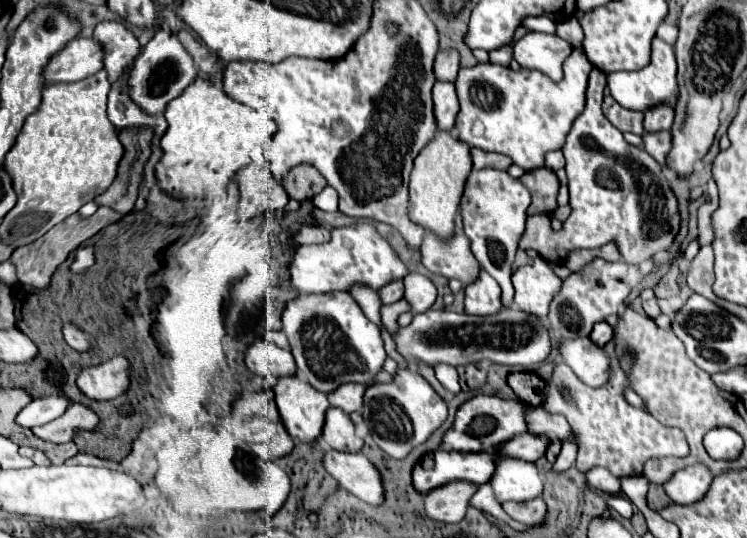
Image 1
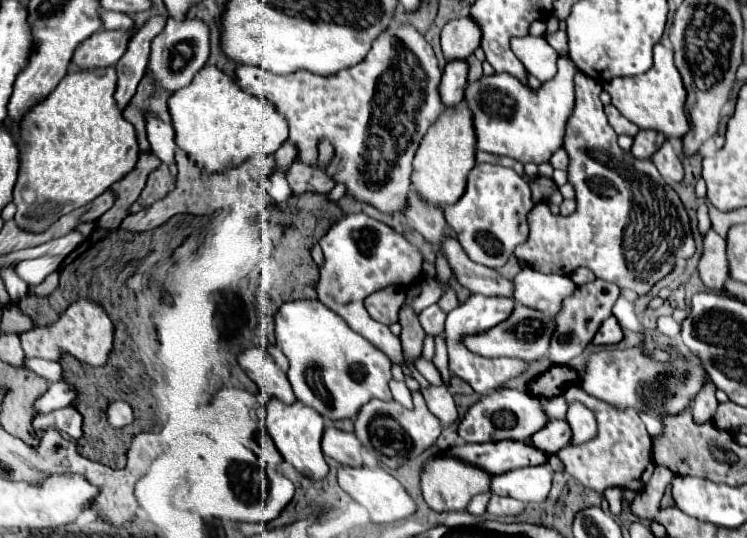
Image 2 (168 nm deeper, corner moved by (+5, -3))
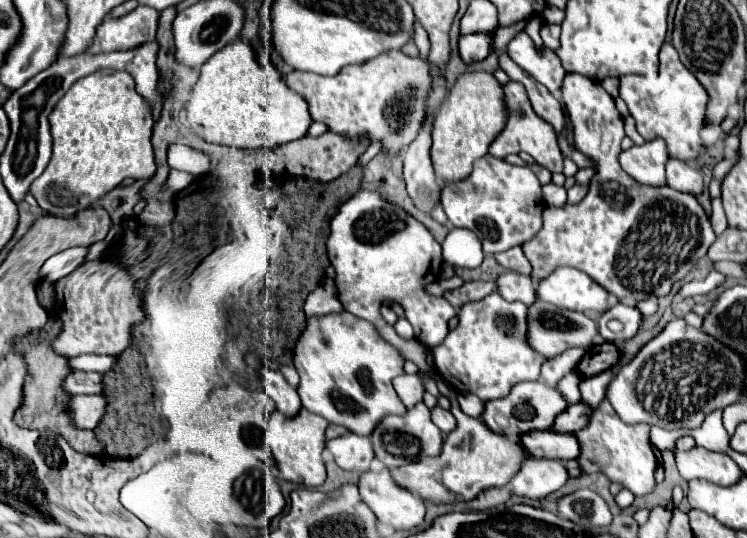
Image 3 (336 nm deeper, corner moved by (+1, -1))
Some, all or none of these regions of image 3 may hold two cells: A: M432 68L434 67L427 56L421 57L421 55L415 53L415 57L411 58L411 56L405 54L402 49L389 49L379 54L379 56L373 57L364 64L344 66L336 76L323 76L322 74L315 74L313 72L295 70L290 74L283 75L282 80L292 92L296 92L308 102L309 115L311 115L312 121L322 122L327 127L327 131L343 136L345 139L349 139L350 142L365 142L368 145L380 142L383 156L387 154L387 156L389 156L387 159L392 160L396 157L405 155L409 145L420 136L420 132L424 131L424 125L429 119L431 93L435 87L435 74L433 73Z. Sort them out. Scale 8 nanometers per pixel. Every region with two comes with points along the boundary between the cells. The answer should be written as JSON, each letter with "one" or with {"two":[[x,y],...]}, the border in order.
{"A":"one"}

